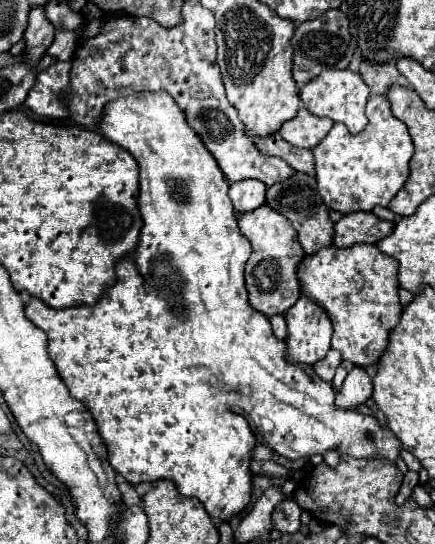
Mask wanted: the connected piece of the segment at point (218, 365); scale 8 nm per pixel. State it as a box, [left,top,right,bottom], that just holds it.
[24,91,400,521]

